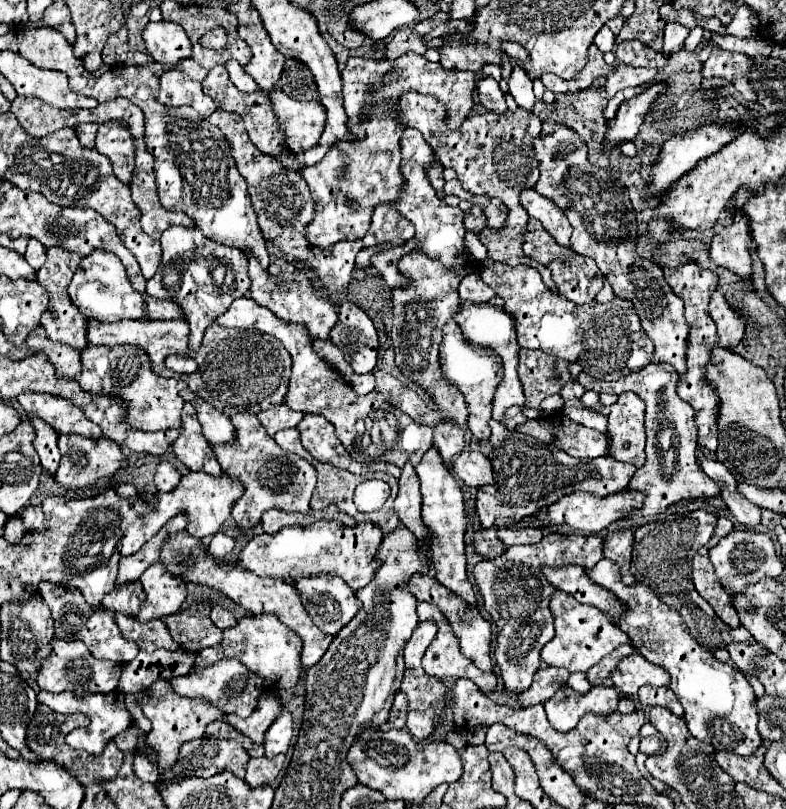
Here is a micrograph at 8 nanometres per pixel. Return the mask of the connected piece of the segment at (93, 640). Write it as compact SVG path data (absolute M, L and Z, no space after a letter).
M42 583L42 585L38 585L38 591L52 611L52 617L56 621L56 637L58 639L80 639L86 643L88 651L94 657L116 661L116 663L128 663L138 655L138 651L140 651L138 645L134 641L126 641L120 635L120 629L114 621L114 613L110 613L108 609L102 609L102 607L90 609L90 605L86 605L86 599L82 597L82 593L68 591L58 585Z

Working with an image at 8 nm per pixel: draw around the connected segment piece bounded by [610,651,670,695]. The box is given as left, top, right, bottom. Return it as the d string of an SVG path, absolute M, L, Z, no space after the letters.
M636 651L618 661L616 669L610 673L610 679L614 687L624 695L636 695L642 685L666 687L670 683L670 675L666 675L662 667L656 667L654 663L646 661Z

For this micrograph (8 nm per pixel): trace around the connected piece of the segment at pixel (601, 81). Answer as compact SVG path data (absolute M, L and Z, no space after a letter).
M592 44L588 49L586 67L574 79L562 80L552 73L547 73L541 80L545 87L554 93L577 92L586 87L602 87L606 89L607 98L610 99L620 90L649 82L658 73L654 68L634 69L624 63L616 65L616 69L604 63L602 51Z

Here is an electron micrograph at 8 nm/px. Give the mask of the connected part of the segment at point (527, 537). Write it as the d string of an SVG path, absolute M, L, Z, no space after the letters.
M500 529L498 537L504 541L506 547L520 545L520 543L538 543L544 533L540 529Z

